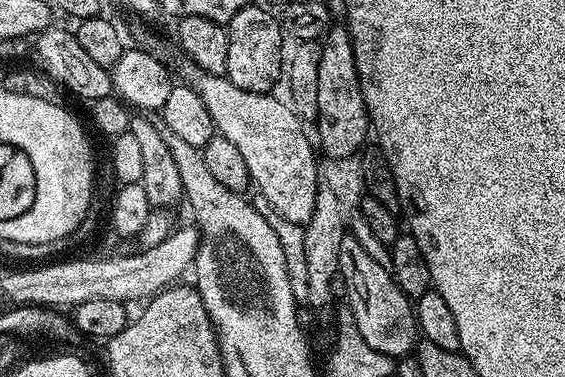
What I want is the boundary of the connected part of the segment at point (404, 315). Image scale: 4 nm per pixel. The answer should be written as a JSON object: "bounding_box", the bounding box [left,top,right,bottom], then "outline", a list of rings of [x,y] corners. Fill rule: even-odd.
{"bounding_box":[338,233,420,357],"outline":[[[349,233],[344,235],[340,243],[338,273],[344,277],[344,283],[347,285],[345,302],[350,303],[350,311],[354,314],[352,315],[352,321],[360,335],[364,337],[364,341],[371,346],[371,349],[380,352],[382,355],[391,357],[409,356],[420,342],[418,318],[414,316],[414,303],[398,287],[397,281],[394,280],[394,276],[388,268],[372,261],[372,257],[368,257],[368,253],[364,253],[364,245],[360,245],[360,241],[356,241],[354,236]]]}

